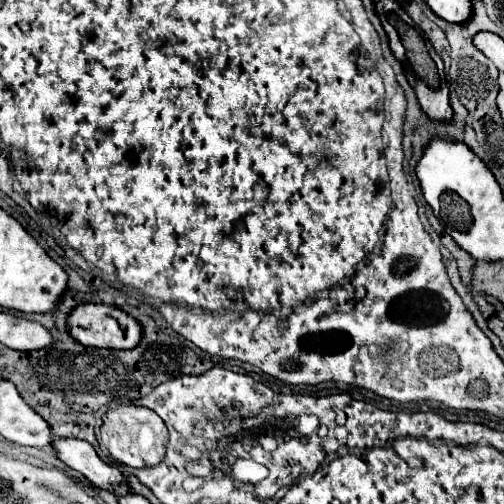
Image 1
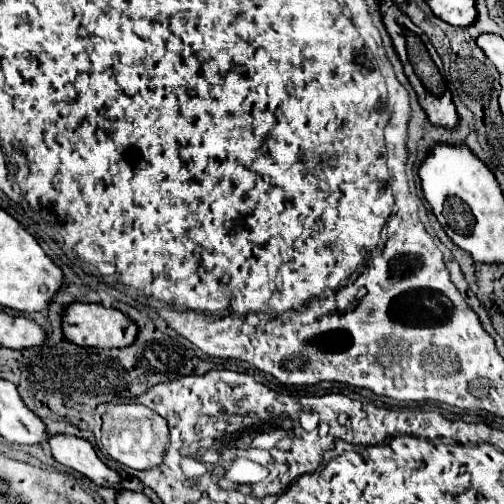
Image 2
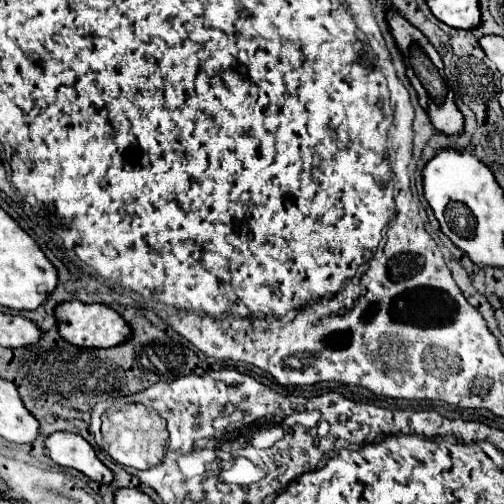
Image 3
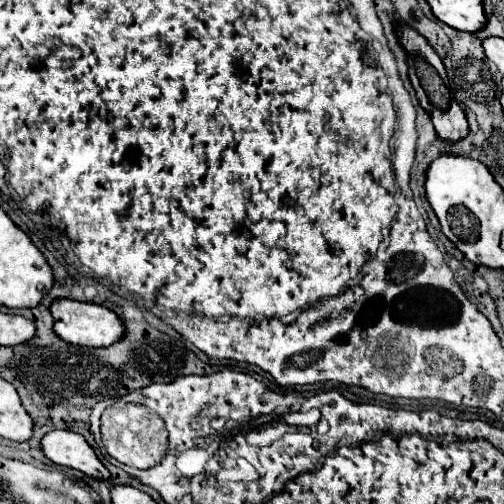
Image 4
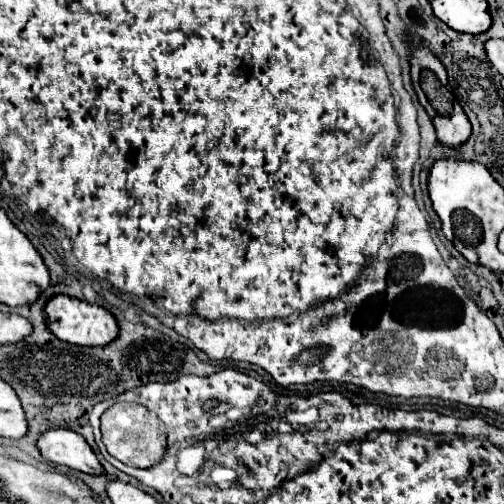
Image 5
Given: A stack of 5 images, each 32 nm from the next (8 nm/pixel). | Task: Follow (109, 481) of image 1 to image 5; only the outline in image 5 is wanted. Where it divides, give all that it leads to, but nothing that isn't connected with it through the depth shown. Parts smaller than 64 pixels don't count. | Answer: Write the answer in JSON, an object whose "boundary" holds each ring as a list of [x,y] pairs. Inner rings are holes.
{"boundary":[[[48,430],[38,438],[38,450],[54,464],[62,464],[86,474],[106,474],[88,442],[72,430]]]}

